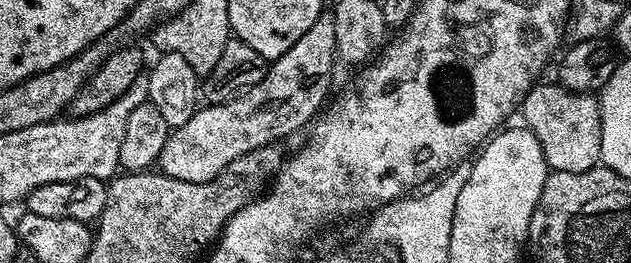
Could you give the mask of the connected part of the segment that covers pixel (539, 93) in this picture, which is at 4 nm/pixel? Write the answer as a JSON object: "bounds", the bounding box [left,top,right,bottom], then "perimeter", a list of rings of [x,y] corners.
{"bounds":[523,83,601,173],"perimeter":[[[537,83],[523,99],[523,124],[542,145],[544,158],[549,170],[561,173],[581,173],[595,169],[601,164],[600,140],[600,103],[591,93],[571,93],[559,83],[544,85]]]}

